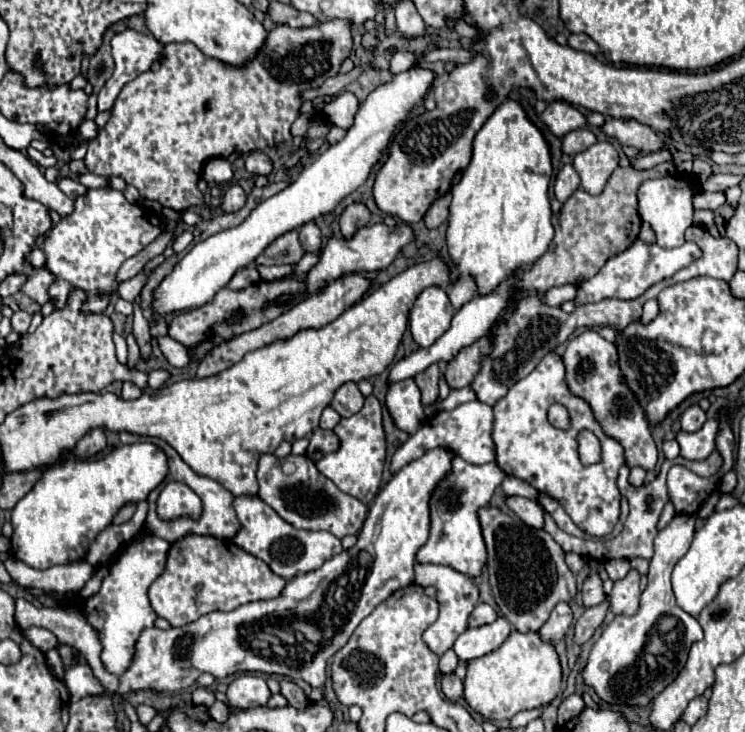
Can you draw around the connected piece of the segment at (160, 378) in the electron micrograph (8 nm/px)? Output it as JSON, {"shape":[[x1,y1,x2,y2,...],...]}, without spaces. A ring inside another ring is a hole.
{"shape":[[153,370,153,372,149,374,147,386,149,386,151,390,157,390,157,388,161,388,161,386,165,384,167,378,169,378,169,372,167,372,167,370]]}

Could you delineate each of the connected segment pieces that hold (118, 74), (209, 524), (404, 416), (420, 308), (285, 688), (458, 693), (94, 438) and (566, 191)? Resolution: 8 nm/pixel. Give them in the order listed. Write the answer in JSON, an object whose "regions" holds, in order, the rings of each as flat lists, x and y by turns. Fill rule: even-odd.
{"regions":[[[123,30,111,38,111,56,115,60,115,72,105,82,97,96,97,110,111,110,123,84,133,80,137,74,151,68,155,60,161,60,163,44,149,34,137,30]],[[151,438,151,442,153,442,155,446,159,446,159,448,167,454,169,472,167,472,163,484,159,484,159,486,155,488,155,492,151,492,149,498,147,498,147,502,149,502,149,514,147,514,149,518,145,520,147,530,151,530,155,536,159,536,159,538,163,538,163,540,167,540,167,542,177,542,177,540,183,538,185,534,215,536,215,538,223,538,223,540,233,538,233,536,237,534,237,530,241,528,239,522,237,522,235,510,233,510,233,494,231,494,229,490,225,490,219,482,215,482,215,480,211,480,211,478,205,478,205,476,197,476,197,474,179,458,179,454,177,454,167,442,163,442,163,440,159,440,159,438],[171,480,179,480,179,482,187,484,187,486,201,498,201,502,203,502,203,514,201,514,199,520,191,520,191,518,179,518,179,520,171,520,171,522,159,520,159,516,157,516,157,512,155,512,155,500,157,500,157,496,159,496,159,492,163,490,165,482,171,482]],[[413,378,391,384,385,406,395,422,395,426,407,434,415,434,425,422,425,412,421,404,421,392]],[[429,286,417,296,409,312,409,328,413,340,421,348,431,346,449,328,453,314,455,312,445,290,441,286]],[[281,680,279,686,281,686,281,694,287,698,287,704,309,704,307,694,305,694,303,688,297,686,295,682,291,682,291,680]],[[447,674,441,678,441,690,451,702,457,702,463,696,463,682,455,674]],[[95,428,91,430,87,436,83,436,77,446,75,446,75,456,81,458,81,460,87,460,87,458,93,458,95,454,103,452,107,448,107,438,105,438,105,432,101,428]],[[565,164,557,178,555,178,555,184,553,184,553,192,555,192,555,198,563,204,575,190,579,188,579,174,575,172,575,168,571,164]]]}

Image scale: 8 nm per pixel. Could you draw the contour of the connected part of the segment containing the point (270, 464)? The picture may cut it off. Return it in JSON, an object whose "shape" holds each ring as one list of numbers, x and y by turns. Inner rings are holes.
{"shape":[[263,454,259,460,257,470,259,480,259,498,267,502,285,522,289,522,295,528,301,530,325,530,331,532,337,538,343,538,347,534,355,534,365,520,367,506,361,504,357,498,351,498,349,494,343,494,329,478,319,474,315,464,307,456,293,456,279,460,273,454],[283,462,293,462,295,472,283,474]]}

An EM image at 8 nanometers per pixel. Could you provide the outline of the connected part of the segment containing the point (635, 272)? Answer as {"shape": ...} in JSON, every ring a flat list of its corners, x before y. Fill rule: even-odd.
{"shape":[[635,240,625,252,611,256,605,266,587,282,583,282,577,290,577,298,575,304,583,306,589,302,599,302,603,298,619,298,619,300,633,300,637,296,641,296,649,286,653,286,655,282,661,282,663,278,673,276,677,270,689,266,691,262,695,262,701,256,701,250,695,242,685,242,679,248,673,250,665,250,657,244,645,244,641,240]]}

